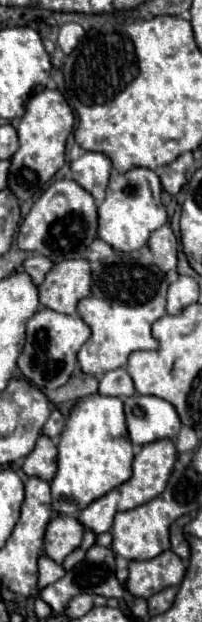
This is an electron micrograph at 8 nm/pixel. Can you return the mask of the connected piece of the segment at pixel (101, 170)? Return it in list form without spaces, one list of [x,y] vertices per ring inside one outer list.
[[[83,153],[77,161],[71,161],[71,173],[73,179],[83,189],[87,189],[93,195],[95,203],[99,205],[99,201],[103,201],[105,197],[109,173],[111,173],[109,157],[103,153]]]

